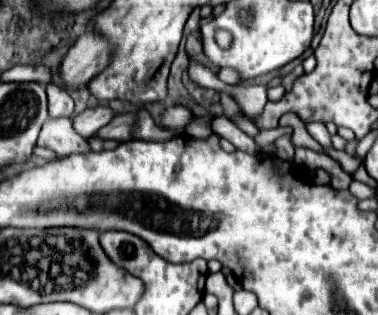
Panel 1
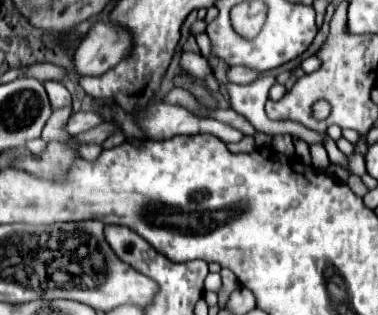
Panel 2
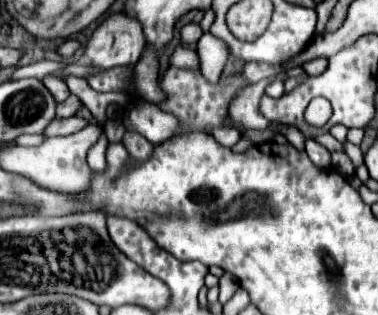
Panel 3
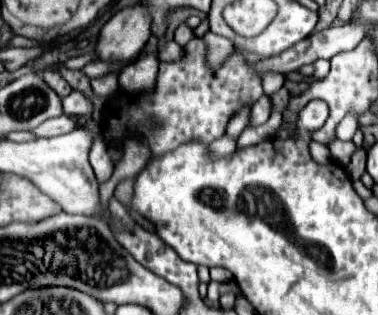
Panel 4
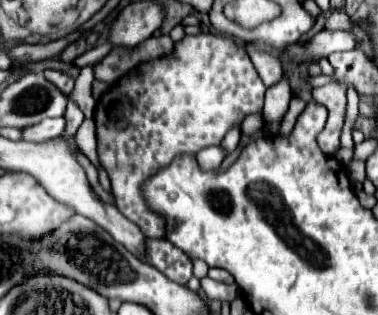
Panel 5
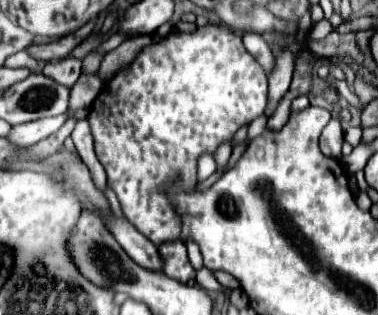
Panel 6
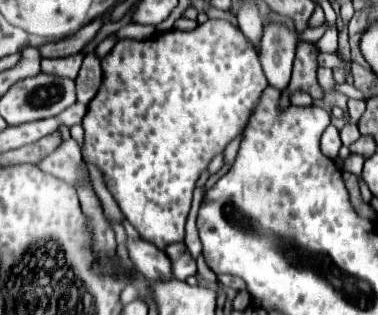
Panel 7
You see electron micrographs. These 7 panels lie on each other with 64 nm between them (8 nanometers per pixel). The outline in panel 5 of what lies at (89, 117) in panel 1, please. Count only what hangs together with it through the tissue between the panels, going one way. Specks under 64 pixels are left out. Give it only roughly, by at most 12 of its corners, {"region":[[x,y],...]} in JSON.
{"region":[[42,120],[24,128],[24,140],[32,142],[62,136],[66,120]]}

